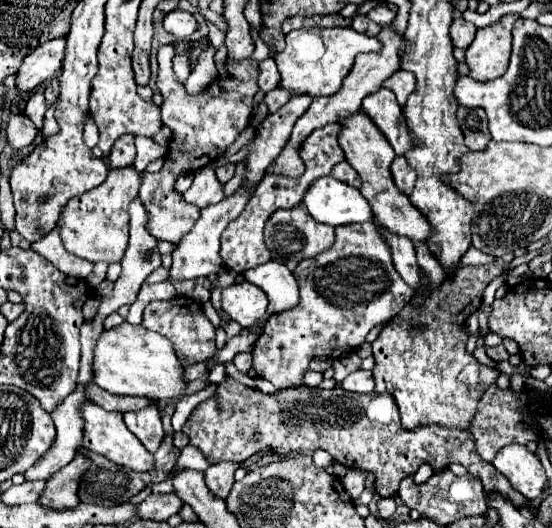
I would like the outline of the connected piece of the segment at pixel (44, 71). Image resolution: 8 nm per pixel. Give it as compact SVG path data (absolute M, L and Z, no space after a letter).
M56 38L32 50L32 54L24 58L20 70L16 72L16 90L20 94L32 92L42 82L52 78L62 68L64 46L66 46L66 40Z

